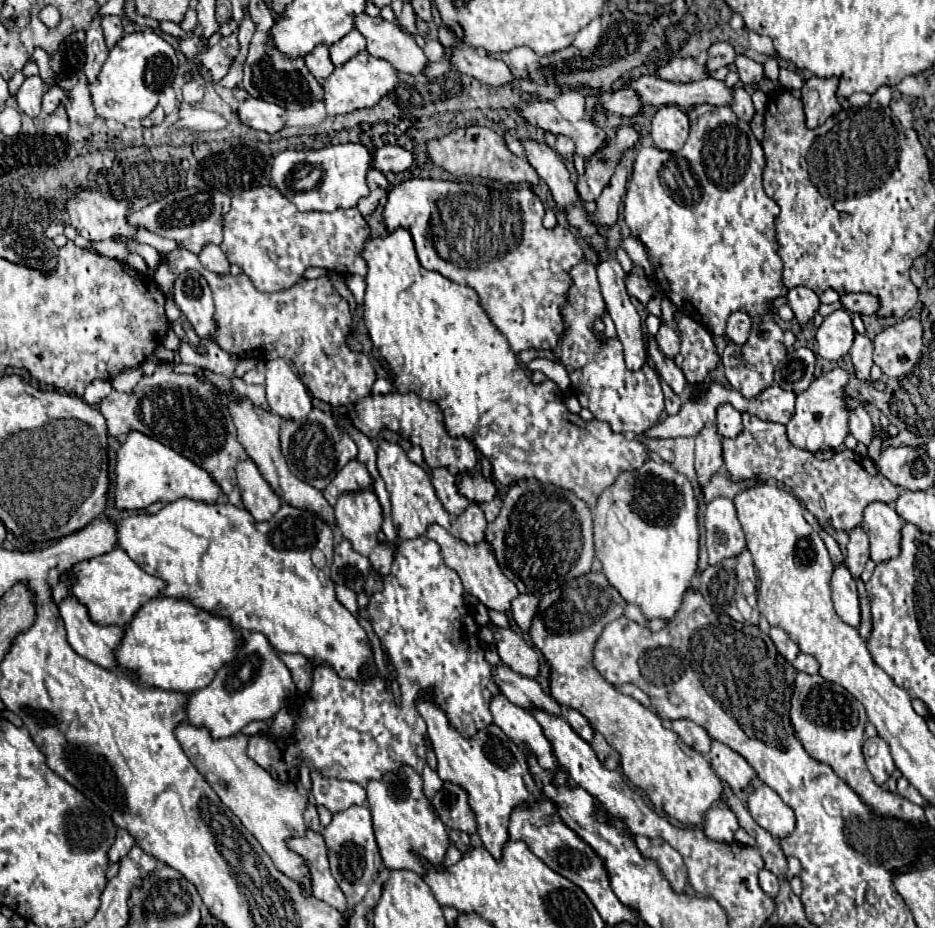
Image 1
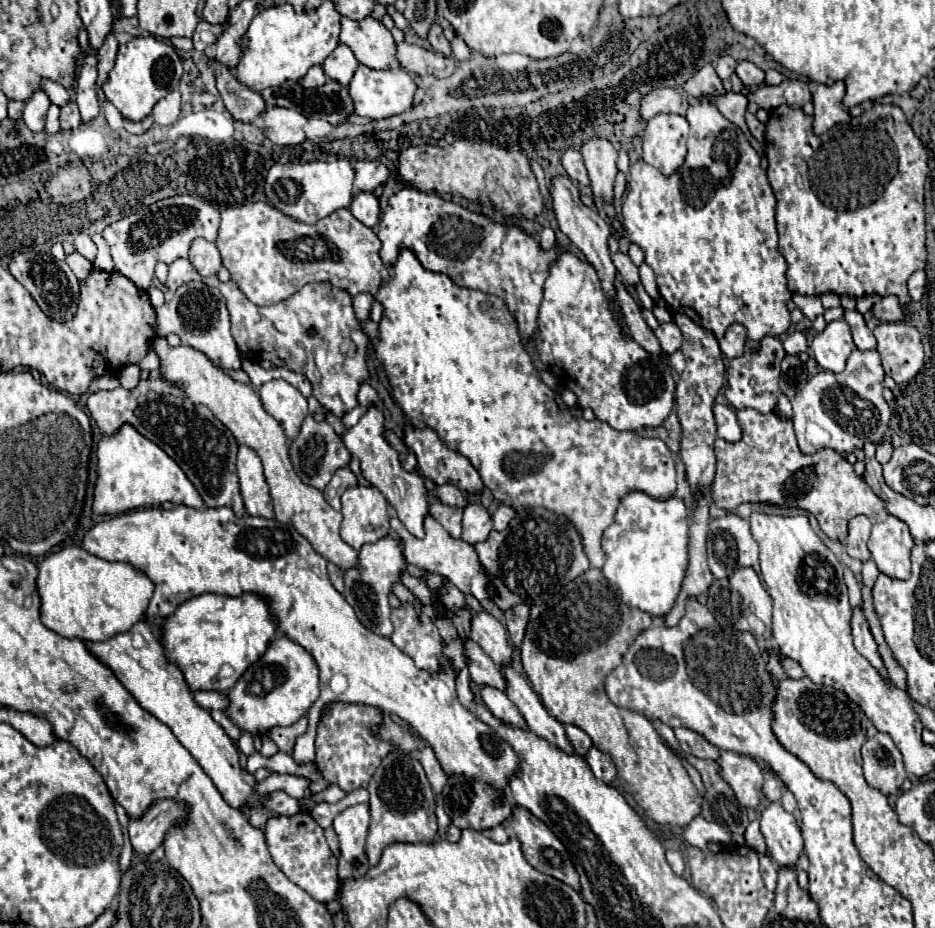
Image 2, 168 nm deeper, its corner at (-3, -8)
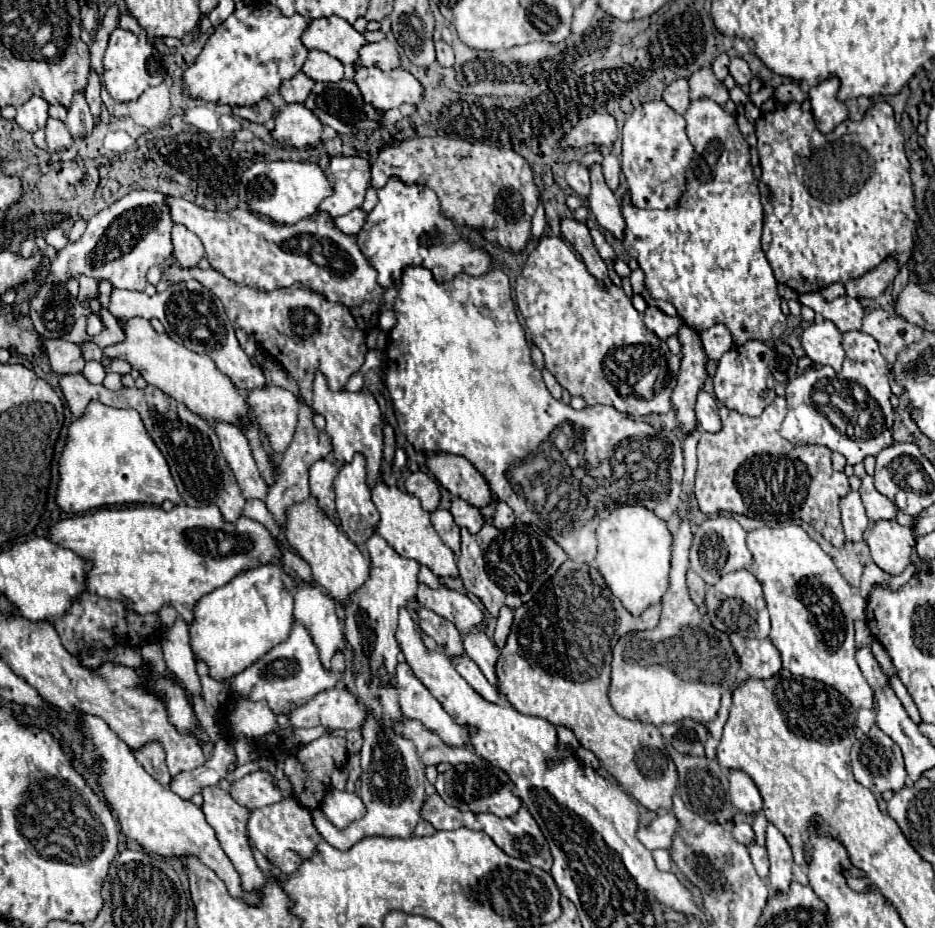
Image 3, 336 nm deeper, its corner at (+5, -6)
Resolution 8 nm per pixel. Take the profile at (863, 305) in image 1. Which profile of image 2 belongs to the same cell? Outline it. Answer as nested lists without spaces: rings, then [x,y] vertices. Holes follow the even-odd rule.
[[[885,296],[879,304],[873,306],[873,314],[883,322],[901,322],[901,320],[907,320],[909,316],[901,308],[897,296]]]

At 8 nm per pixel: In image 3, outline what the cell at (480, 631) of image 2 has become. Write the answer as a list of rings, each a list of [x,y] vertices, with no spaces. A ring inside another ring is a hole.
[[[419,584],[417,600],[425,608],[429,608],[429,610],[437,612],[439,616],[447,618],[449,622],[453,622],[461,634],[481,632],[487,626],[485,614],[481,612],[481,608],[473,600],[469,600],[465,594],[459,594],[451,588],[439,586],[437,590],[431,590],[431,588]]]

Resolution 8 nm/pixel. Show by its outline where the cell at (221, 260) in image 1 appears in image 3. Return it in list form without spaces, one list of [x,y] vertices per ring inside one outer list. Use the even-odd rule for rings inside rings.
[[[173,226],[171,238],[175,246],[175,260],[181,268],[195,268],[199,260],[205,256],[205,246],[201,244],[201,238],[185,226]]]

